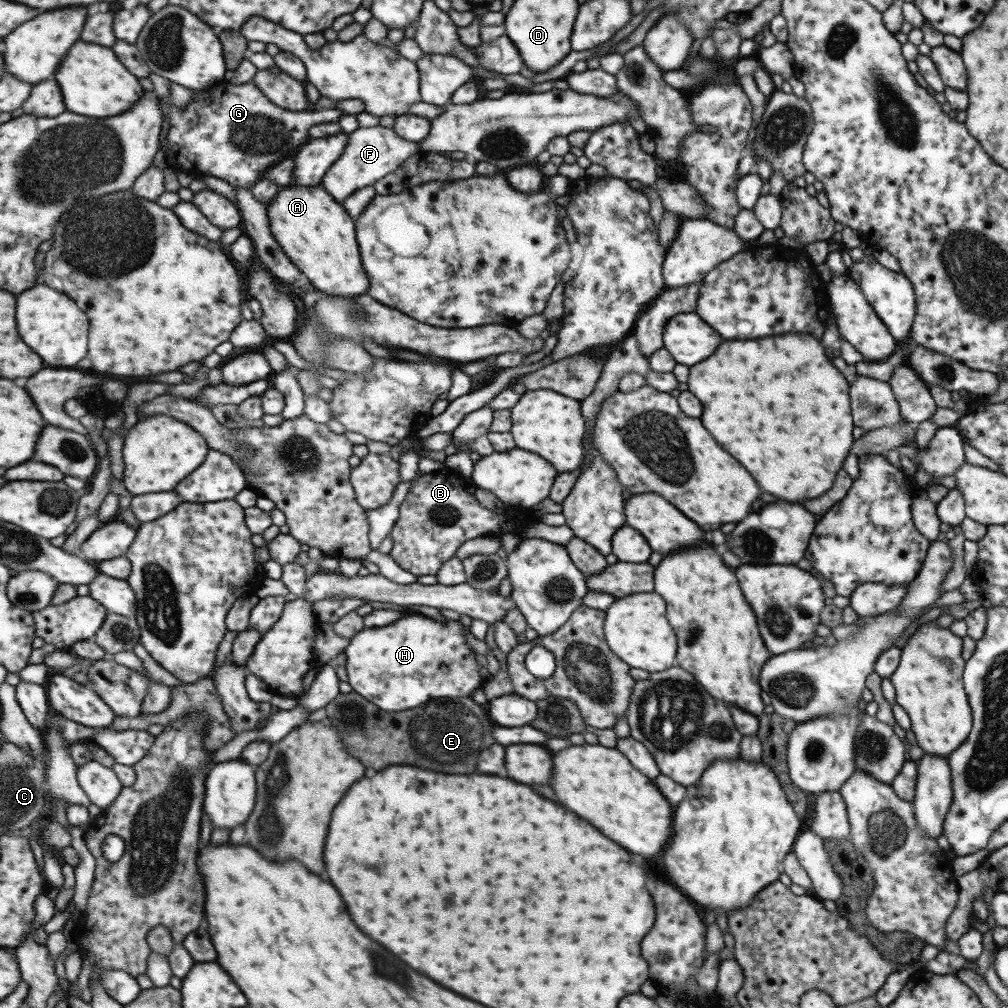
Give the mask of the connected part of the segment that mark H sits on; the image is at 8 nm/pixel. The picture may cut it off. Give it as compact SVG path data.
M404 612L399 620L387 626L363 628L356 632L344 648L347 683L353 692L361 694L365 700L373 702L381 710L407 710L415 708L429 698L469 697L470 693L482 686L485 681L479 674L479 665L475 661L475 653L467 645L464 634L467 627L455 620L437 622L427 616Z

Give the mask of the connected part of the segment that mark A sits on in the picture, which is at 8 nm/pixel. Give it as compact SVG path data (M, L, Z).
M319 185L281 187L266 204L266 215L277 245L311 286L329 296L352 297L366 293L368 280L361 268L353 219L325 189Z

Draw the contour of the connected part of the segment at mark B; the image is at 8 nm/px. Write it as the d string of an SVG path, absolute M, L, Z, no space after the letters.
M444 466L434 473L418 473L413 480L407 496L399 505L398 517L388 535L393 539L389 555L399 568L411 572L415 577L434 575L465 540L511 533L530 520L525 518L531 514L528 510L506 508L504 512L497 513L481 506L473 497L476 487L471 482L471 474L463 476Z

